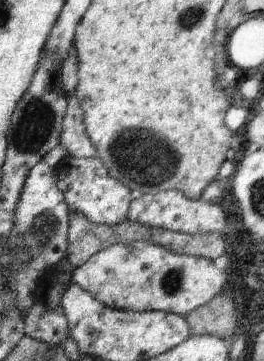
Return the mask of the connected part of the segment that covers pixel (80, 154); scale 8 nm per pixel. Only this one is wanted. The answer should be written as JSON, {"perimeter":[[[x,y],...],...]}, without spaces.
{"perimeter":[[[67,97],[67,109],[61,124],[59,144],[74,158],[96,158],[97,150],[85,131],[84,115],[75,97]]]}

